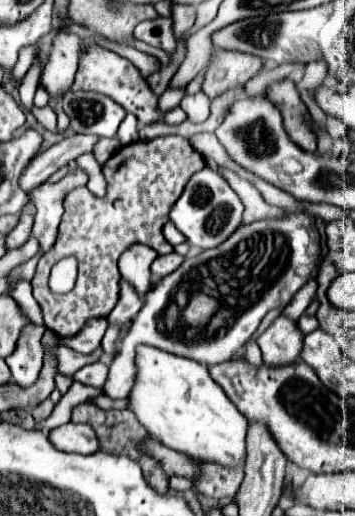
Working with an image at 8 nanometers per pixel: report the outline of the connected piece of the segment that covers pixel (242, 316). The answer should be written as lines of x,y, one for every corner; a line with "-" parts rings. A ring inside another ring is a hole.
288,212
280,224
272,224
268,220
254,222
250,226
238,228
222,246
200,252
198,256
188,256
180,264
180,268
166,278
144,298
144,306
134,318
134,326
122,340
120,352
110,364
108,378
102,386
104,396
112,400
122,400
130,394
134,384
134,354
138,344
150,344
160,350
168,350
172,354
194,358
206,366
220,364
230,360
244,342
256,332
264,314
272,308
284,306
292,300
292,296
310,280
316,278
320,266
320,234
314,226
314,218
306,214

